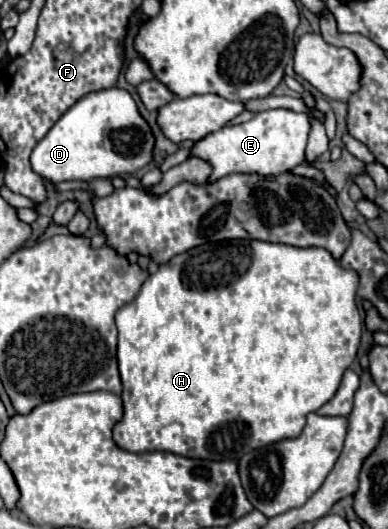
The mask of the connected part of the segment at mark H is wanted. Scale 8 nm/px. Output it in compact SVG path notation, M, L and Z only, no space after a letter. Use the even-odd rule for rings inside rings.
M255 239L205 243L185 253L179 253L171 261L159 265L159 269L147 277L137 297L131 303L123 305L115 315L115 323L119 329L117 363L123 381L123 417L113 427L113 441L117 443L117 447L131 453L167 451L189 459L239 461L243 455L255 449L267 447L283 439L299 437L305 427L305 417L317 411L335 395L343 371L353 363L357 355L363 325L356 304L357 283L359 279L355 277L355 271L343 269L325 249L299 249Z

